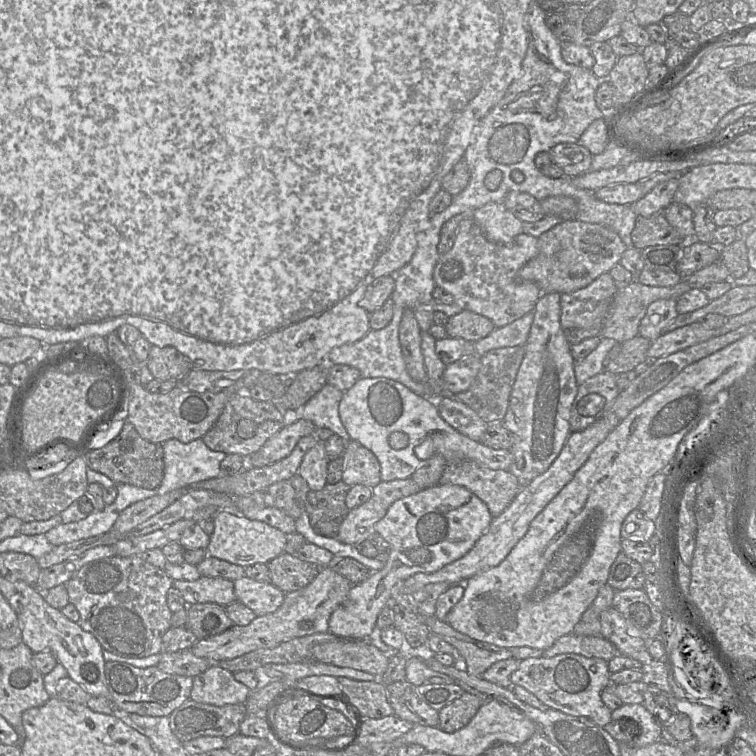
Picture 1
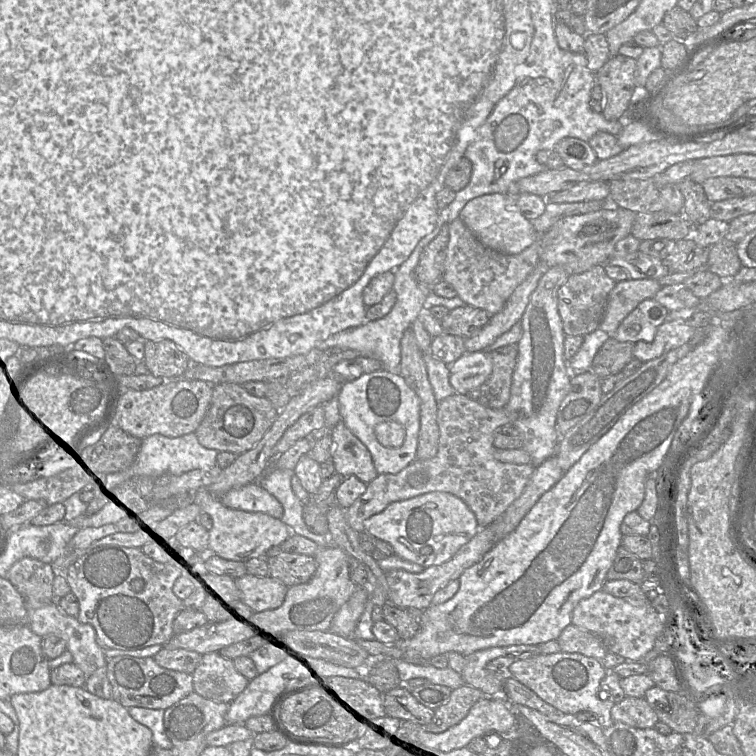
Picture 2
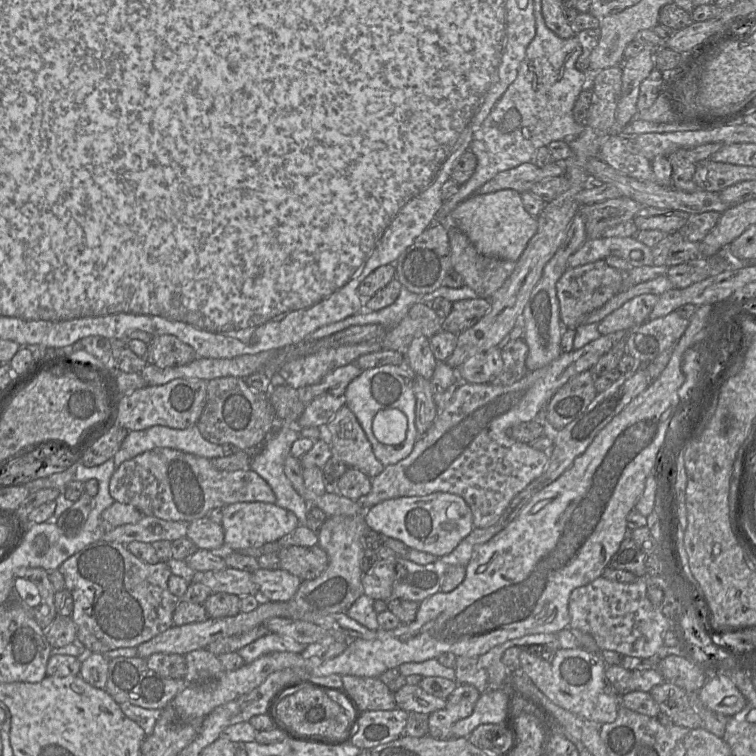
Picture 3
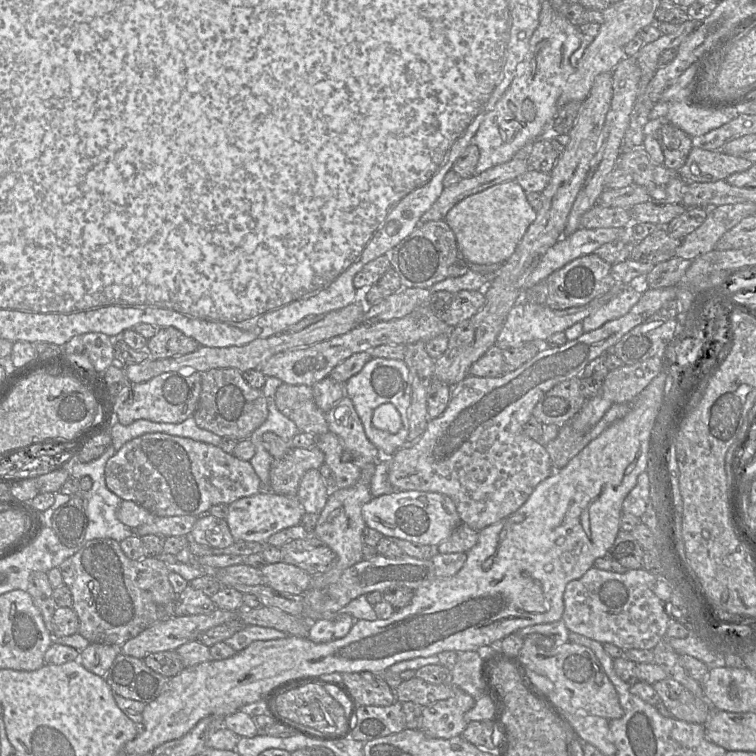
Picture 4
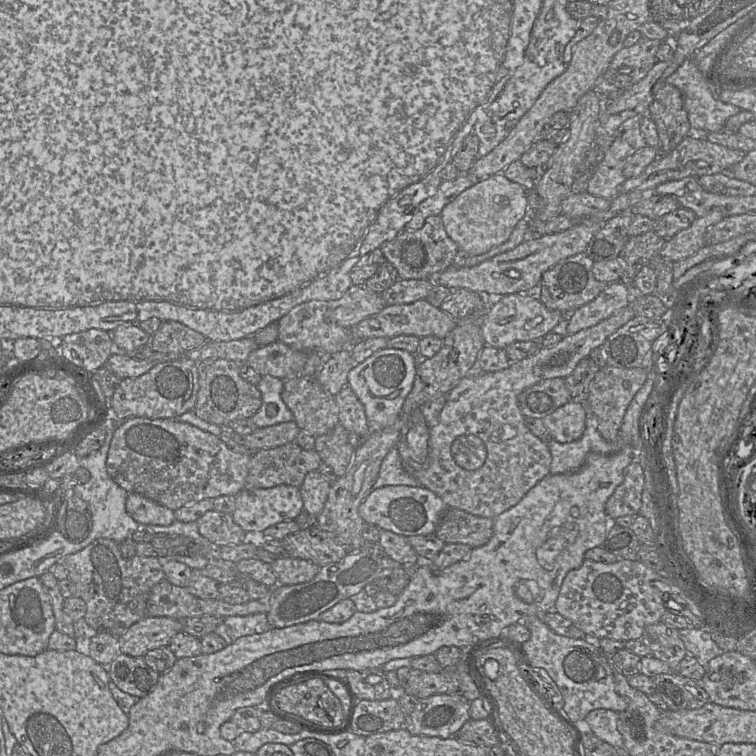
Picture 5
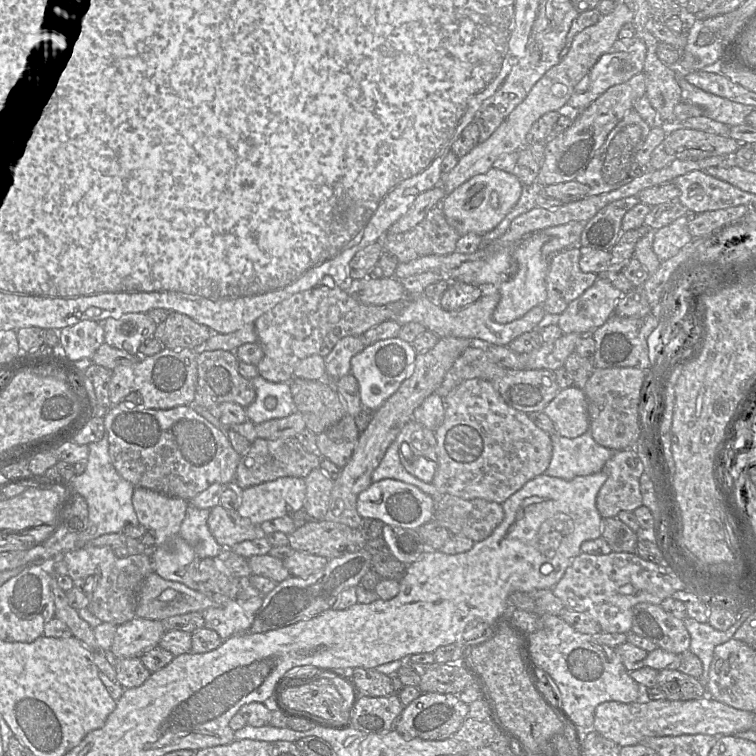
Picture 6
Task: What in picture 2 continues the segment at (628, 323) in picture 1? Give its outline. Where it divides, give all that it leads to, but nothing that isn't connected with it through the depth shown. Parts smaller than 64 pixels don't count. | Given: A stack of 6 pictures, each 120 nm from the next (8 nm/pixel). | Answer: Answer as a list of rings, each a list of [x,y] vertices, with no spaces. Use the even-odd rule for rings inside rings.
[[[627,279],[616,283],[611,291],[599,328],[609,335],[640,302],[650,299],[662,288],[655,279]]]

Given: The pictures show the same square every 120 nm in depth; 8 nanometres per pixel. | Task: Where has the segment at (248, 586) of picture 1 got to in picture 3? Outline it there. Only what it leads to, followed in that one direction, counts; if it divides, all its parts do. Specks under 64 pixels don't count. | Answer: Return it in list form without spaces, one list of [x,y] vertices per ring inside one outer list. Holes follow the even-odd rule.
[[[258,569],[253,573],[254,581],[258,585],[259,597],[263,601],[286,602],[291,600],[302,580],[286,570]]]

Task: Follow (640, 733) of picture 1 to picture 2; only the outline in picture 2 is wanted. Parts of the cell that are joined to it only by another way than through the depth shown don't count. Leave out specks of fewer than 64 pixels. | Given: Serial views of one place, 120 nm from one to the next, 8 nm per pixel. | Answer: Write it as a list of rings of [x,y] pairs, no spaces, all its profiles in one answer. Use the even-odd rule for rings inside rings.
[[[625,697],[614,704],[611,709],[614,722],[623,722],[635,728],[654,728],[658,722],[658,715],[645,698]]]

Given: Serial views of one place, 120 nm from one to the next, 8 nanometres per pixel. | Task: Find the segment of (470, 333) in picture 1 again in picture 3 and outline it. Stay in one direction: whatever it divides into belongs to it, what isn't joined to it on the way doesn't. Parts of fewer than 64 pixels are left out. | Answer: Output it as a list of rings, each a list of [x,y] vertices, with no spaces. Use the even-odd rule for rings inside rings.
[[[480,297],[453,302],[450,314],[442,321],[442,330],[458,335],[475,325],[489,309],[489,300]]]

